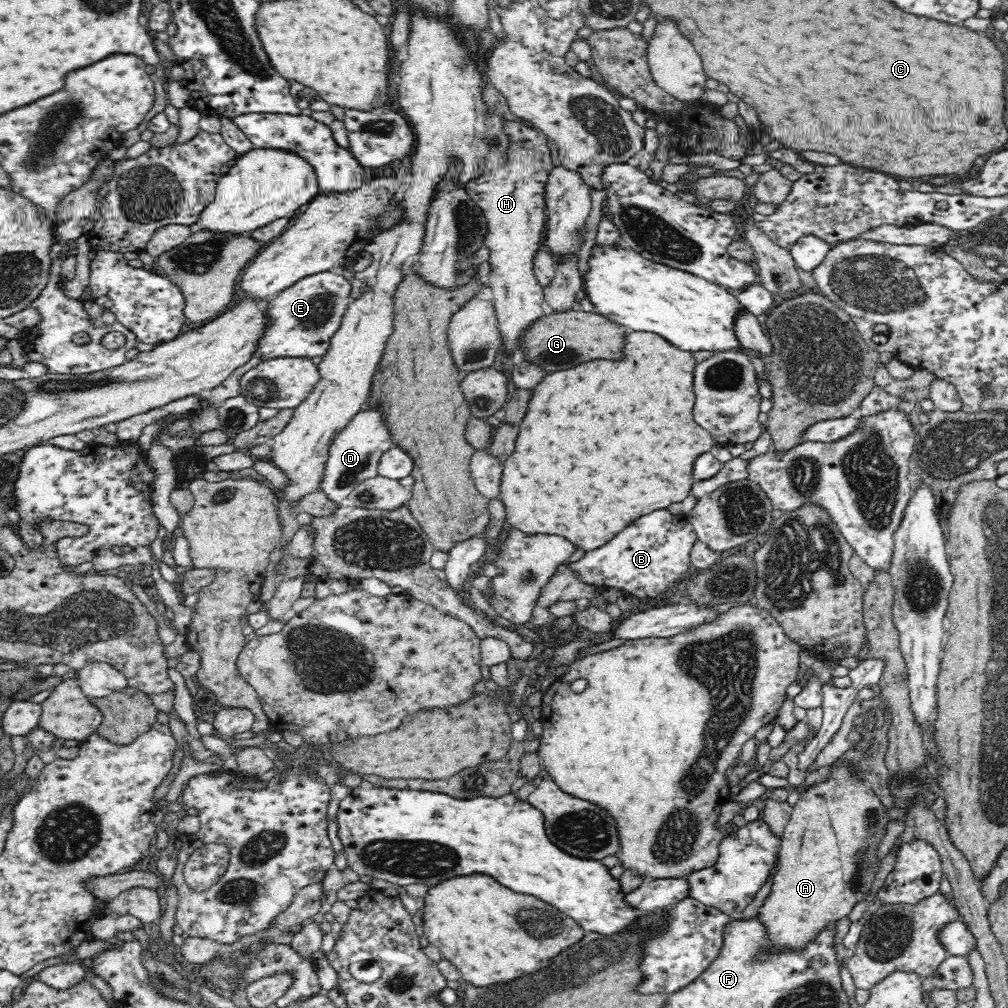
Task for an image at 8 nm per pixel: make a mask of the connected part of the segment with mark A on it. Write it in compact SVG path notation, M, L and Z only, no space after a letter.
M844 762L840 766L832 764L822 782L816 782L801 791L783 830L778 860L780 864L770 886L770 894L757 913L760 925L766 930L766 944L756 954L758 961L764 962L772 954L784 950L798 953L816 942L821 933L837 930L838 922L849 916L858 902L866 899L872 882L876 882L882 856L880 846L888 834L886 826L890 821L890 810L882 804L880 796L862 776L858 762Z

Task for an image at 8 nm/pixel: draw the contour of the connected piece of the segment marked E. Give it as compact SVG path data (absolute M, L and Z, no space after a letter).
M341 271L319 272L297 280L267 303L274 324L266 330L254 357L260 360L274 357L312 357L325 354L331 336L341 325L352 296L352 286Z

